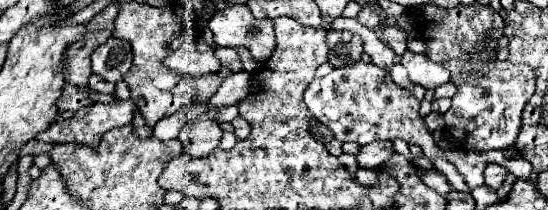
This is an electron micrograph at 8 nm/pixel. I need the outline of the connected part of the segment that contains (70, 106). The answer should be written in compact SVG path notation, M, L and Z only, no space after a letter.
M67 84L61 100L57 102L57 106L61 108L61 112L65 112L65 110L77 112L79 108L91 106L91 104L93 104L93 98L89 96L89 92L87 92L87 90L81 90L81 88L75 86L75 84Z

